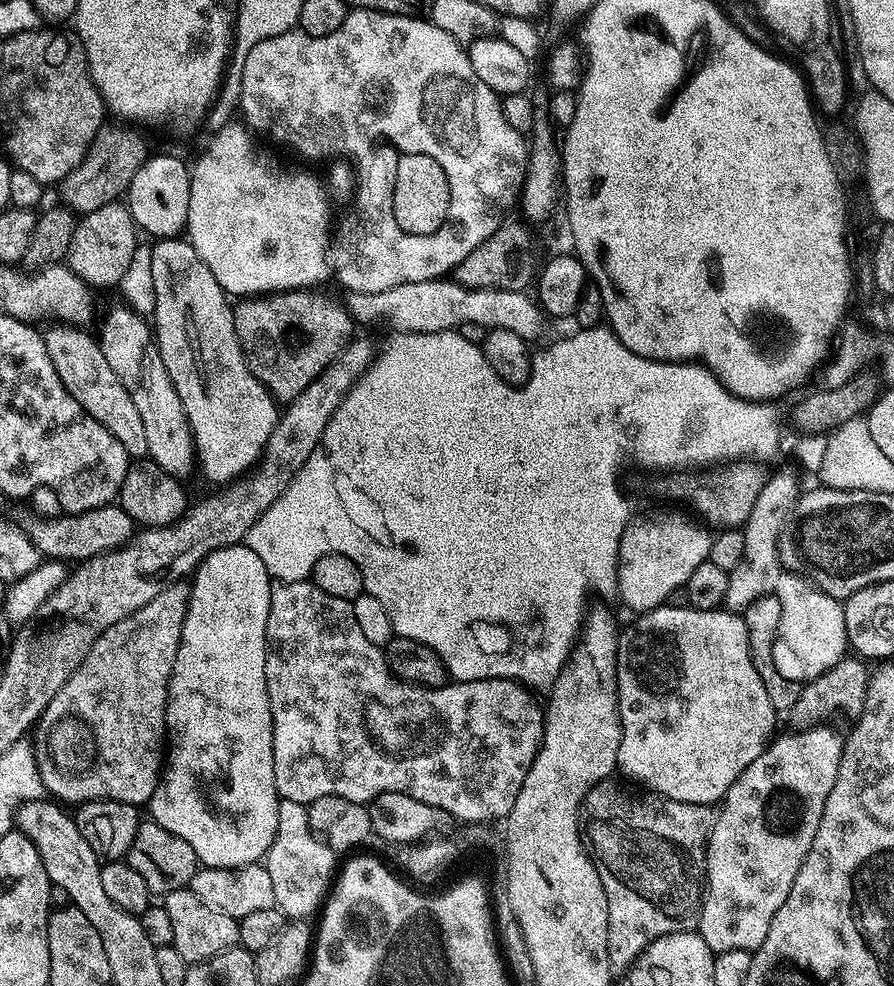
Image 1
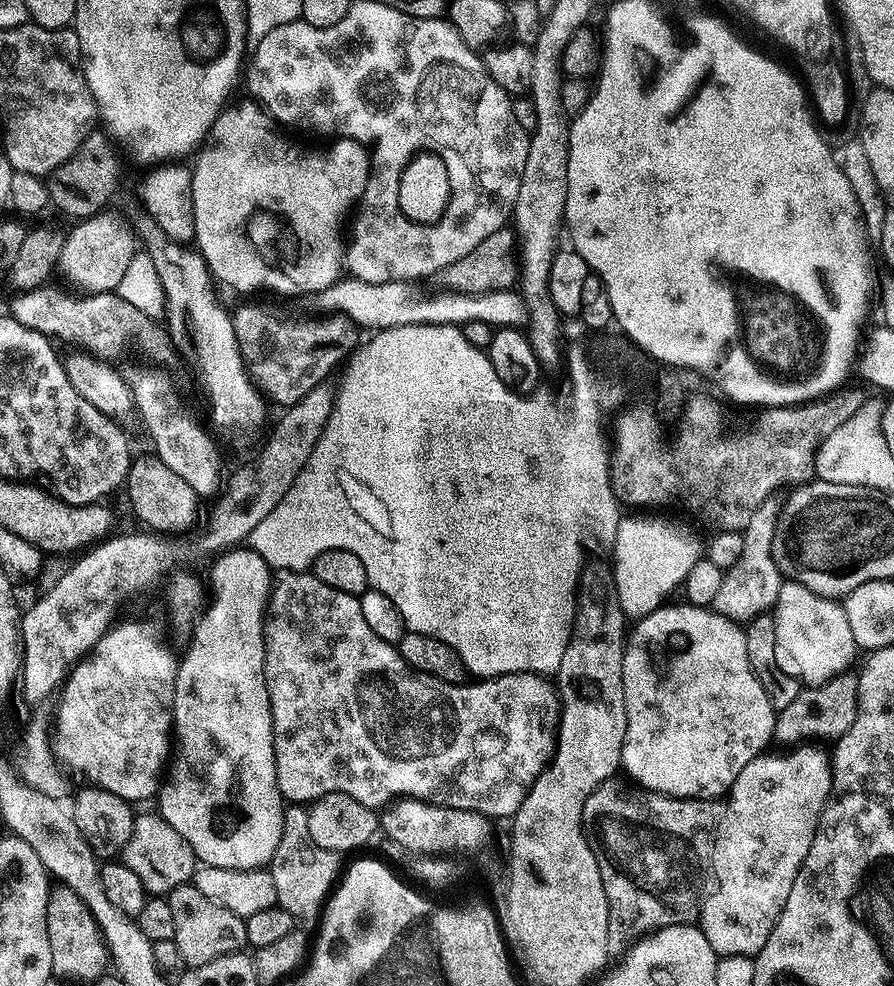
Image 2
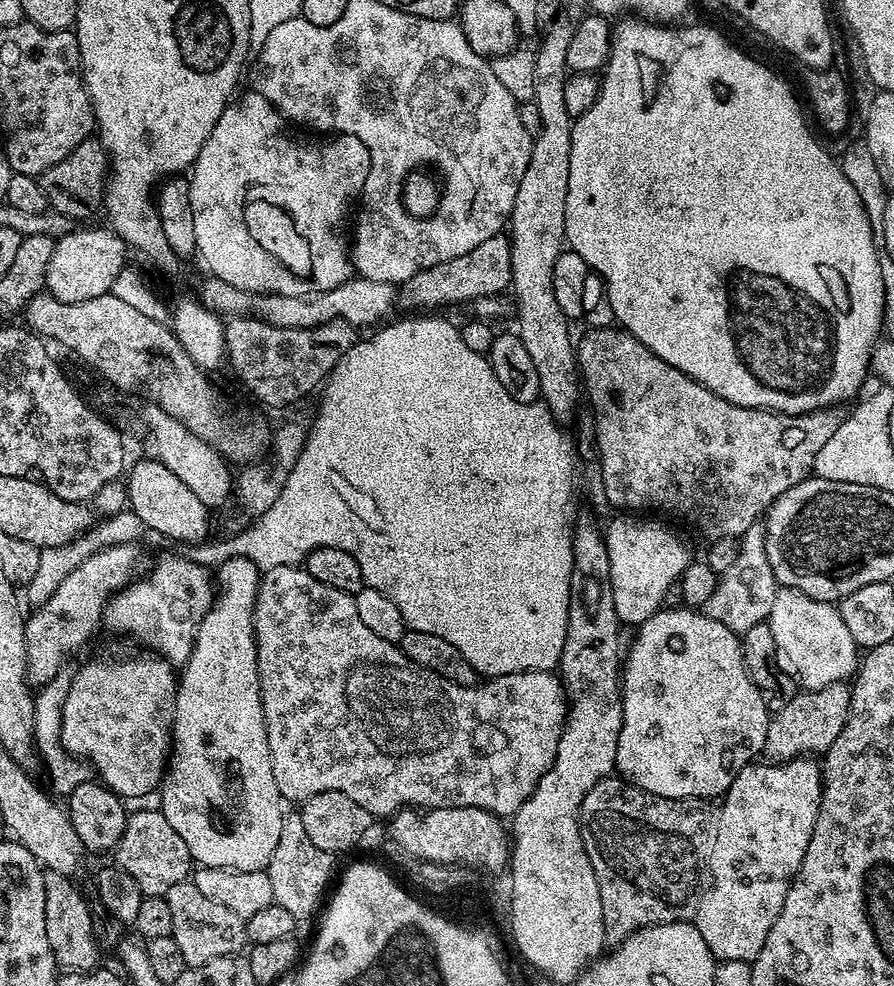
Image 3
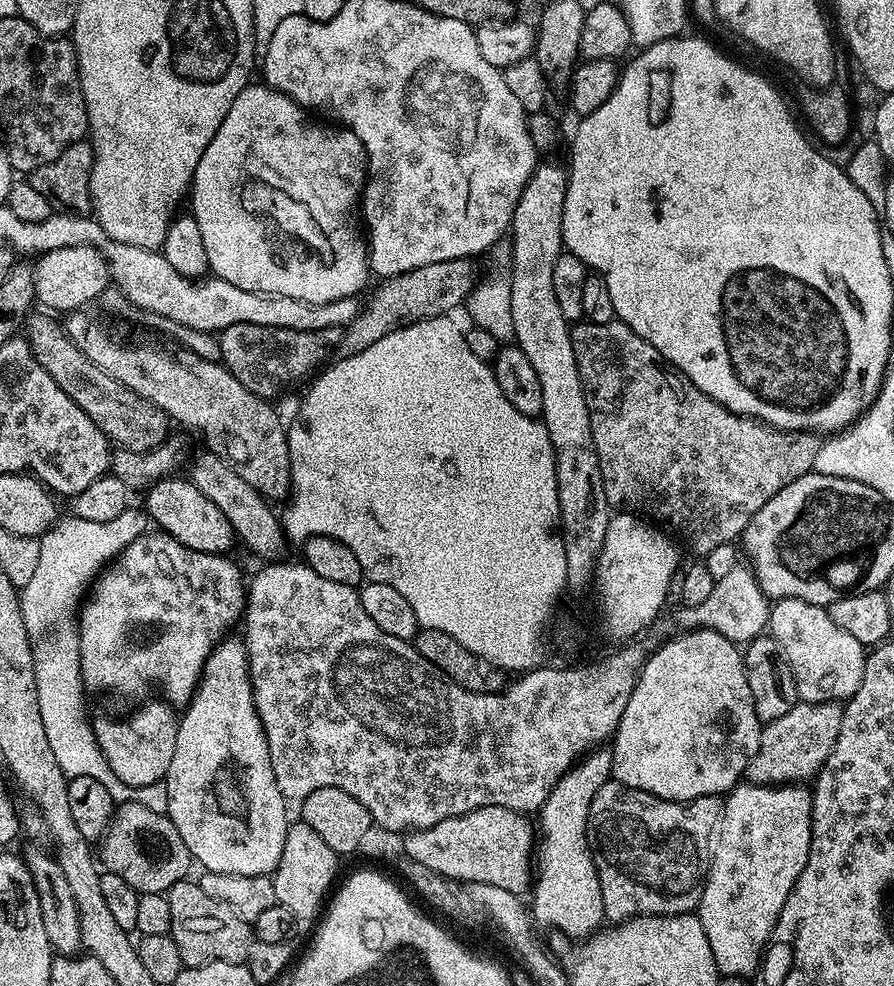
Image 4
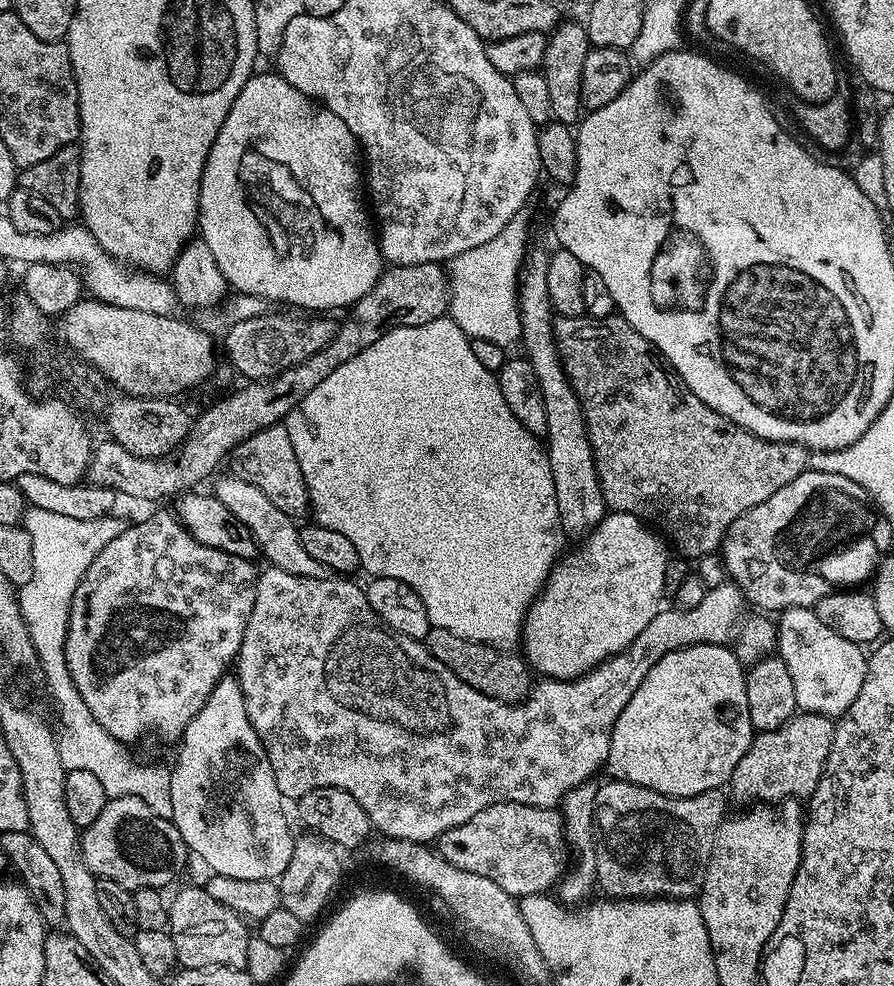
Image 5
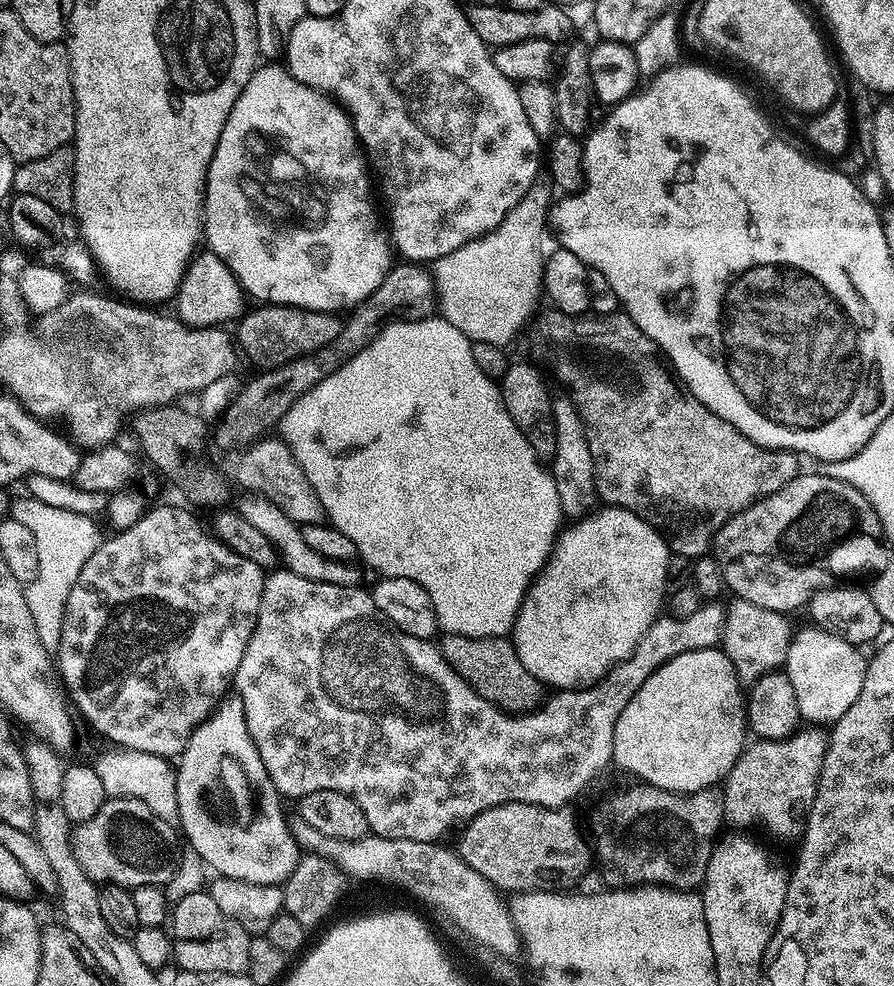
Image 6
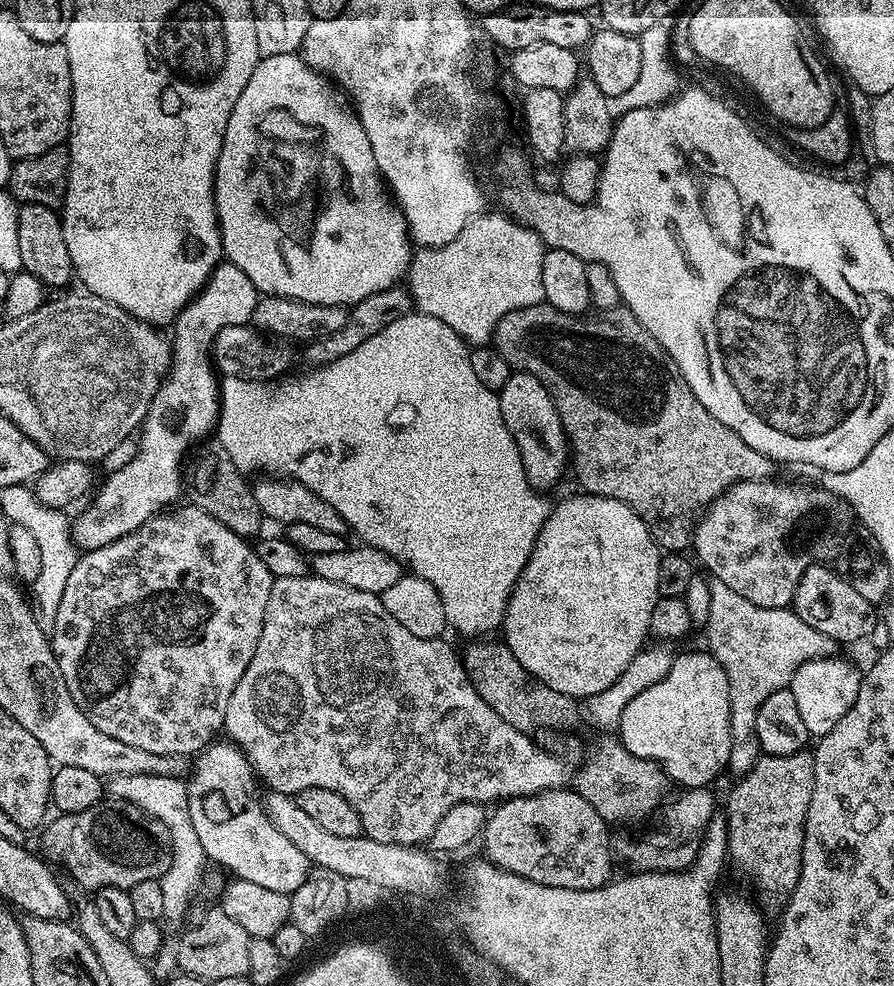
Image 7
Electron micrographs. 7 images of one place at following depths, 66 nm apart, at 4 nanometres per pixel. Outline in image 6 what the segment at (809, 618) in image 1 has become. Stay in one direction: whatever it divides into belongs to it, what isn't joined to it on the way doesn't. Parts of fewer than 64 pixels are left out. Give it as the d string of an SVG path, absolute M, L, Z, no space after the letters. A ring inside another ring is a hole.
M807 626L795 633L788 646L786 671L794 695L798 697L798 710L801 721L812 726L831 726L835 724L862 690L862 678L866 678L868 661L865 653L857 645L846 642L841 636L826 632L823 628Z

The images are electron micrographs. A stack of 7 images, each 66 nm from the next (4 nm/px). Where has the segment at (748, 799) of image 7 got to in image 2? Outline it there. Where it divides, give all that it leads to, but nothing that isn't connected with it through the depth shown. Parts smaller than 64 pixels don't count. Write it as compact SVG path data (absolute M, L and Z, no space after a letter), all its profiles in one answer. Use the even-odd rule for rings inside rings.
M847 670L821 684L801 687L798 698L794 698L790 706L777 711L775 739L784 743L781 745L794 746L816 738L812 736L839 738L846 734L846 730L854 726L854 718L858 714L858 686L859 679Z

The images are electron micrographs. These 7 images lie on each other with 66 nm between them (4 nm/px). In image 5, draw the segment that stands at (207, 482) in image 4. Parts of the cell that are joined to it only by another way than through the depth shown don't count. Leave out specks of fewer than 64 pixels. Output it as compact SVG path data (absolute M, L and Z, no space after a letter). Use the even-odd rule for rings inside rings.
M238 474L231 475L215 477L217 480L214 495L218 498L218 502L222 502L222 506L226 506L226 510L230 510L230 514L234 514L234 518L238 518L238 522L242 522L242 526L246 526L254 534L257 544L262 549L263 557L268 558L267 563L271 567L286 570L286 574L325 579L329 575L328 568L322 566L322 562L314 562L314 558L306 554L297 521L291 516L282 514L282 510L278 510L278 506L274 506L274 502L270 502L270 498L262 494L262 490L258 490L258 486L246 482Z

